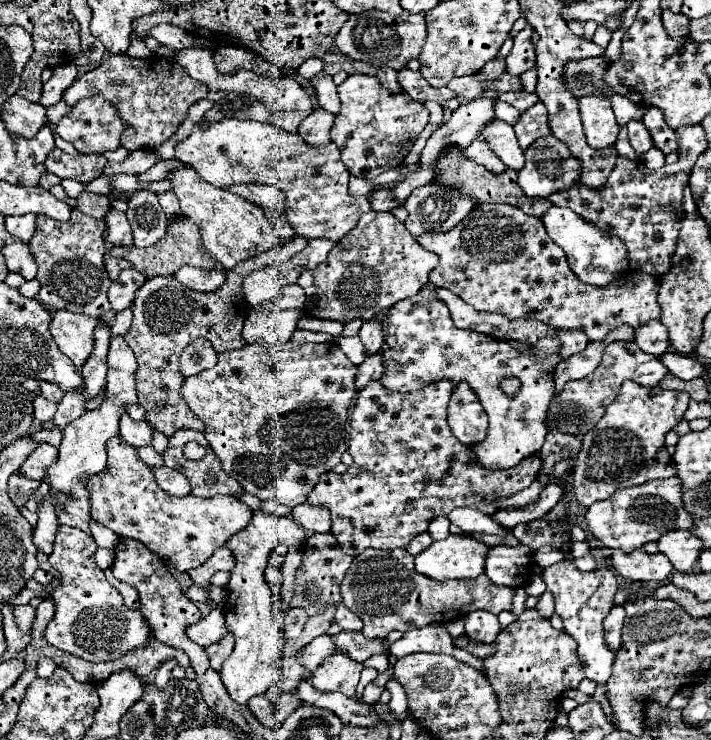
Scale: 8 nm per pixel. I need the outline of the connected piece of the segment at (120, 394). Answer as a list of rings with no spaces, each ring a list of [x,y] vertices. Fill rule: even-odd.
[[[118,336],[110,338],[110,350],[108,350],[108,384],[104,392],[104,400],[100,408],[84,412],[80,418],[70,422],[62,432],[62,444],[60,444],[60,456],[58,460],[48,468],[48,480],[50,488],[66,492],[70,500],[58,508],[58,520],[60,524],[78,528],[86,534],[90,534],[90,504],[88,504],[88,492],[84,488],[84,480],[90,474],[102,472],[106,468],[106,442],[112,436],[118,436],[118,422],[124,414],[124,404],[136,404],[136,356],[132,354],[130,346]]]

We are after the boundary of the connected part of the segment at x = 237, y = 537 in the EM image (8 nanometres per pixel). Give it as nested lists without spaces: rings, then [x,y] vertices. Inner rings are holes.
[[[254,514],[250,524],[234,534],[226,546],[236,554],[236,566],[232,568],[232,578],[228,582],[230,588],[230,598],[224,606],[224,616],[226,616],[226,626],[228,630],[234,634],[236,644],[234,644],[234,652],[228,656],[228,660],[222,664],[222,682],[228,690],[228,694],[238,702],[238,704],[246,704],[252,696],[256,694],[264,694],[278,678],[280,678],[280,670],[278,670],[278,658],[282,656],[282,648],[284,648],[284,632],[282,632],[282,616],[276,614],[274,604],[272,604],[272,592],[266,584],[264,578],[264,570],[268,566],[268,558],[272,548],[286,544],[286,546],[302,546],[306,542],[308,534],[306,530],[302,530],[292,518],[280,518],[274,514]]]

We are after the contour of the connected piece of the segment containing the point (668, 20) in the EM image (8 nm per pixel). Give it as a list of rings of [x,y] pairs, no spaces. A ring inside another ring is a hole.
[[[668,10],[662,12],[662,24],[672,40],[684,40],[688,36],[688,18],[684,14],[670,14]]]

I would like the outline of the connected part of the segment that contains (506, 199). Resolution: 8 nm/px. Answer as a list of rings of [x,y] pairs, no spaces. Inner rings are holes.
[[[448,146],[448,150],[444,150],[436,164],[432,164],[434,170],[438,172],[438,176],[434,178],[434,182],[440,182],[444,184],[446,188],[454,188],[458,192],[462,192],[464,196],[472,196],[476,204],[492,204],[492,202],[504,202],[504,204],[512,204],[512,206],[518,206],[522,208],[526,214],[530,216],[540,216],[544,214],[544,210],[550,206],[550,202],[546,204],[546,200],[536,200],[536,202],[530,202],[528,198],[524,198],[524,192],[518,188],[516,184],[516,174],[512,170],[506,170],[504,174],[492,174],[488,172],[484,166],[476,164],[474,160],[470,158],[464,158],[464,150],[458,148],[458,146]]]

